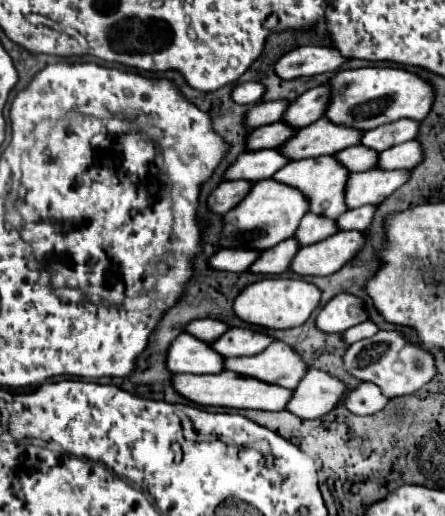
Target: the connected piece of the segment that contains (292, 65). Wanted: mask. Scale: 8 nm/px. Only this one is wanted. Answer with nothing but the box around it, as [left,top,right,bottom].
[273,46,347,80]

